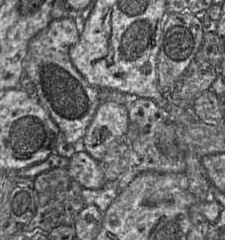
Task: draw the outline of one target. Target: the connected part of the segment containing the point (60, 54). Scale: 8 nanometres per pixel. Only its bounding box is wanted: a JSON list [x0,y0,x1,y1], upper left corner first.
[24,18,101,149]

